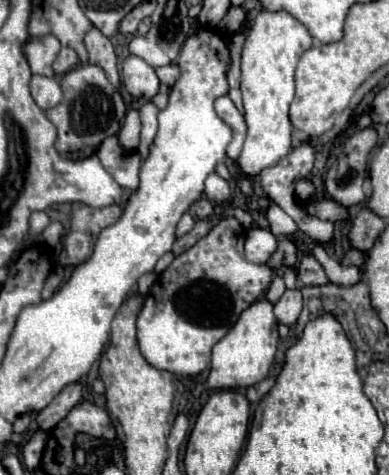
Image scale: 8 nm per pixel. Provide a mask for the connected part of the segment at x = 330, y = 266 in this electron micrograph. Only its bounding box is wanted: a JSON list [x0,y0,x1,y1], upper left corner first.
[314,244,362,286]

